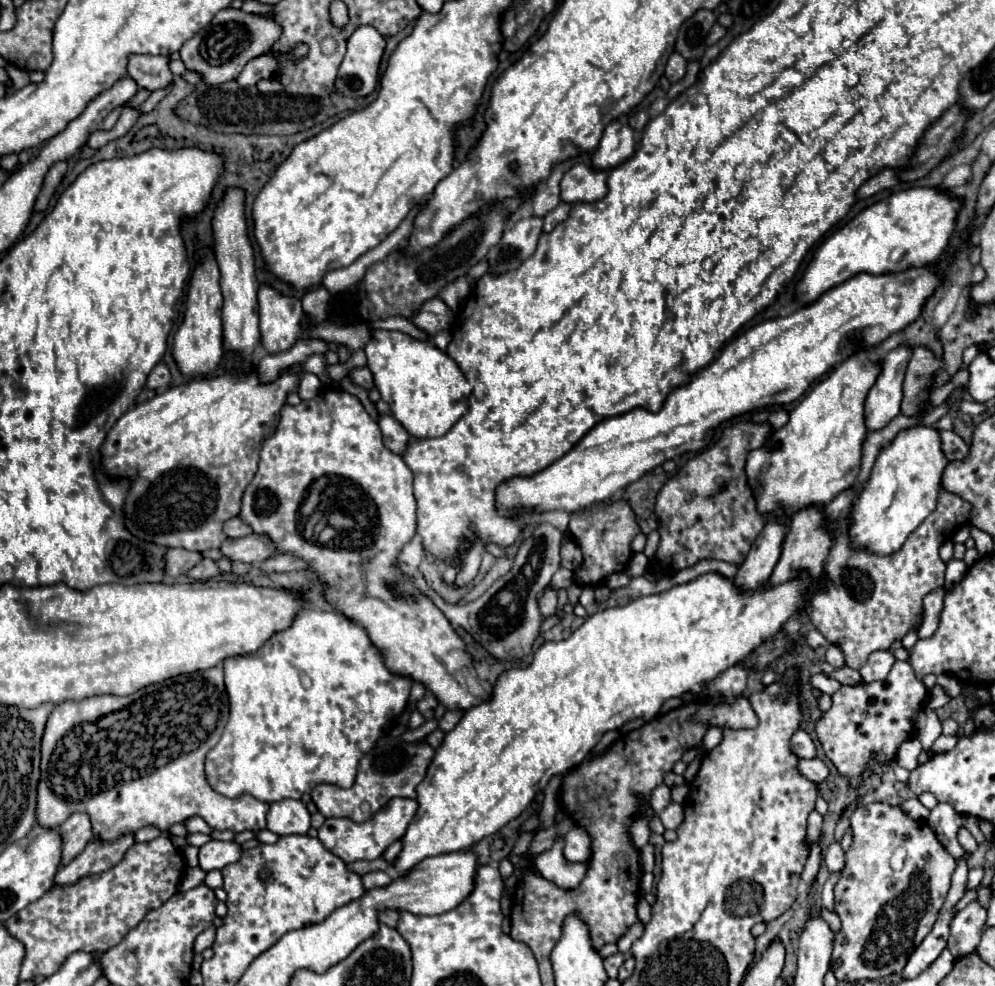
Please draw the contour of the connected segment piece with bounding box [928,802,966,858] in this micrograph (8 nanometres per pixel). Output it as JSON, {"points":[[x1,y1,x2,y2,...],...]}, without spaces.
{"points":[[940,802,928,816,928,826,936,832,938,840,944,844,944,848,954,856,954,858,964,858,966,852,960,848,956,834,958,828,962,826,962,816,950,806]]}

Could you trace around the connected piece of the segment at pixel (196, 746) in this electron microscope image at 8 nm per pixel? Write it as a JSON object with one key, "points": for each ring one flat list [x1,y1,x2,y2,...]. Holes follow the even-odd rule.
{"points":[[214,666,210,670,204,670,204,672,192,672,192,674,182,674,182,676,174,676,170,680,164,680,160,684,152,684,152,686,146,686,130,696,92,696,92,698,84,698,80,702,64,702,64,704,58,704,52,714,48,716,48,722,46,722,46,728,44,728,44,736,42,736,42,756,40,756,40,784,38,784,38,798,36,798,36,822,44,828,50,828,50,830,56,830,64,820,68,820,68,816,72,812,86,812,92,820,92,832,94,832,94,840,100,840,100,842,116,842,120,836,126,836,126,834,134,834,136,830,144,828,144,826,156,826,158,830,166,832,172,824,176,822,186,822,188,818,192,816,200,816,206,820,206,824,214,830,232,830,234,834,238,832,244,832,244,830,252,830,252,832,258,832,262,828,266,828,266,814,268,814,268,808,270,804,268,802,262,802,262,800,256,800,254,796,240,796,240,798,226,798,218,792,212,790,212,786,208,784,206,780,206,774,204,774,204,760,206,760,206,754,218,744,220,736,222,736,222,730,228,722,228,694,226,694,226,688,224,688,224,672,222,672,222,666],[110,716,110,736,104,738,104,740,98,740,98,742,90,742,90,736,84,734,82,730,82,724,86,722,98,722,102,718,108,718]]}

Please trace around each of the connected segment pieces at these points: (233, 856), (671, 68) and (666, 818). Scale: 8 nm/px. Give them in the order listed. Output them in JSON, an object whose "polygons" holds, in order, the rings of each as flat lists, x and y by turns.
{"polygons":[[[210,840,200,848,198,854,198,866,204,872,210,870,222,870,226,864,232,864,240,858,242,850,236,842,220,842,220,840]],[[674,52,670,58,668,58,668,64,666,64,666,78,670,80,670,82,678,82,678,80,682,80,684,78,684,74,686,74,686,60,678,54,678,52]],[[668,804,658,816,660,816,666,830,676,830,684,820,684,810,680,804]]]}

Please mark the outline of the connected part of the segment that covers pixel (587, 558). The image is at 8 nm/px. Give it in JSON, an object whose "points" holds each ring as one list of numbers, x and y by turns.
{"points":[[616,500,616,502,596,508,594,512,592,510,572,512,568,532,570,532,572,540,580,546,582,558,584,558,580,570,574,572,576,584,600,586,600,584,604,584,602,580,606,580,610,574,624,572,628,568,628,562,632,558,630,542,634,540,636,534,640,534,640,526,636,522,636,514,632,512,630,504,626,500]]}

